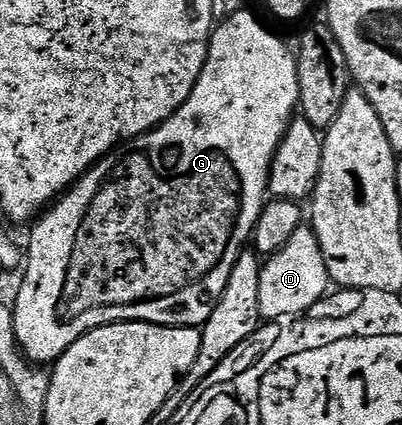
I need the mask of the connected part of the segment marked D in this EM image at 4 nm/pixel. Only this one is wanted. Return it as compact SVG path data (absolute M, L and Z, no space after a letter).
M303 227L295 231L289 242L261 266L259 279L261 316L265 319L293 319L298 315L305 315L316 301L330 292L330 289L327 263L323 259L323 251L319 247L317 236L314 235L312 228Z

